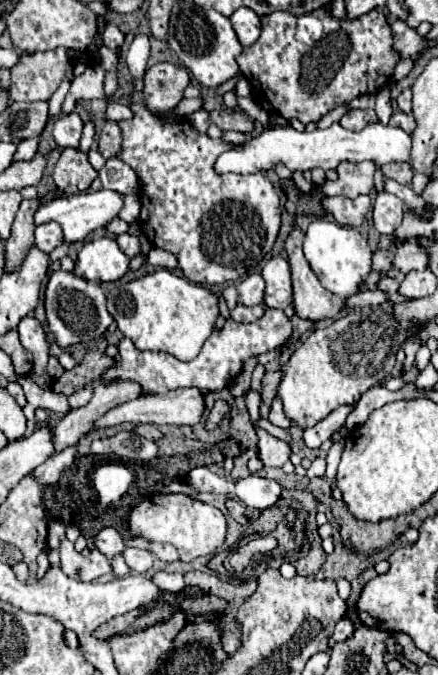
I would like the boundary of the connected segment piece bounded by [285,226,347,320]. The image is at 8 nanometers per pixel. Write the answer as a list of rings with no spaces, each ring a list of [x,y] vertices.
[[[293,226],[291,234],[285,240],[285,252],[291,266],[295,312],[297,316],[309,320],[333,318],[337,312],[345,308],[347,298],[341,298],[321,286],[321,282],[309,268],[301,246],[303,246],[303,232],[301,228]]]

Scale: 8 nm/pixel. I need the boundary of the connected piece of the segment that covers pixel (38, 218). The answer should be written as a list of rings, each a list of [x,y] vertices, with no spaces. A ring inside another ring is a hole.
[[[99,190],[99,192],[89,192],[89,194],[75,194],[75,196],[63,196],[63,198],[55,198],[47,204],[41,204],[33,216],[35,226],[39,224],[47,224],[47,222],[57,222],[65,234],[65,242],[77,242],[83,240],[89,232],[93,232],[95,228],[105,226],[111,218],[115,218],[119,214],[123,206],[121,194],[113,192],[113,190]]]

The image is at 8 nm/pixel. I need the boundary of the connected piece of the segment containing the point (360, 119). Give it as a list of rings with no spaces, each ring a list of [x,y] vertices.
[[[363,108],[363,110],[351,110],[351,112],[347,112],[343,118],[341,118],[341,126],[345,126],[347,130],[361,130],[361,128],[365,128],[369,122],[375,122],[377,120],[377,116],[375,116],[375,112],[373,110],[369,110],[369,108]]]

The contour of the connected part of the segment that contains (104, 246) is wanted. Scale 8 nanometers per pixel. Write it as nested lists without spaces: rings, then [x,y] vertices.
[[[109,236],[87,242],[75,262],[73,274],[89,282],[113,282],[119,280],[129,268],[129,256],[125,256],[117,242]]]

